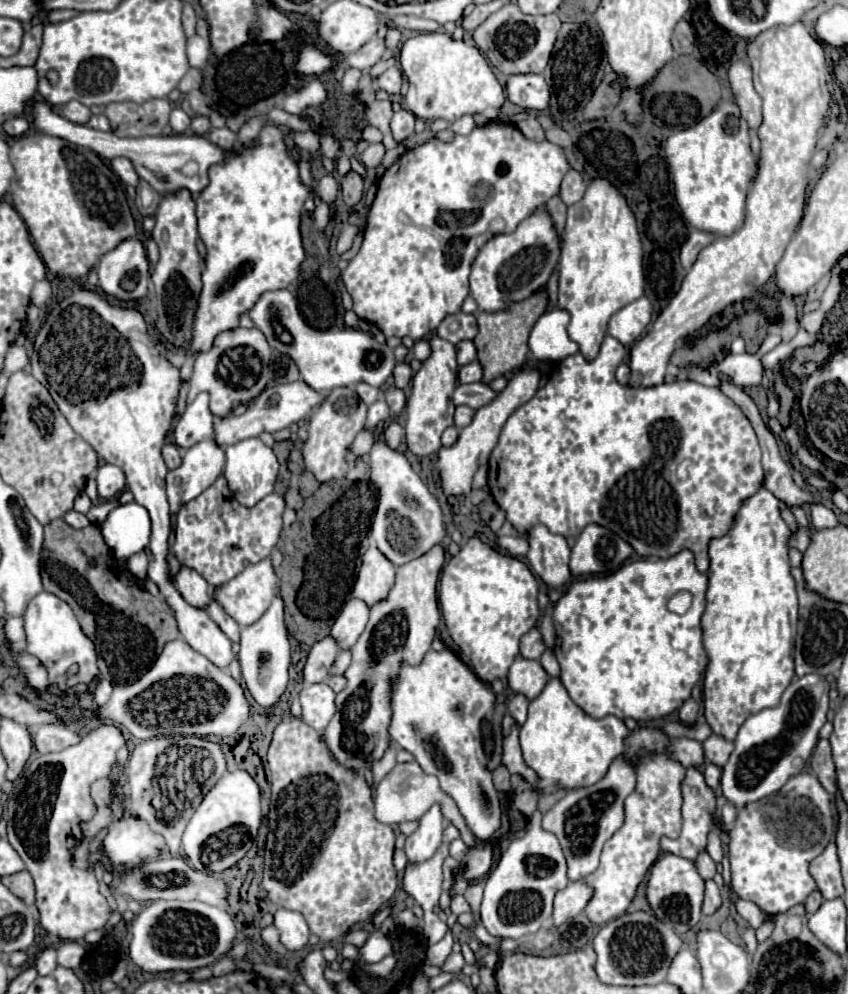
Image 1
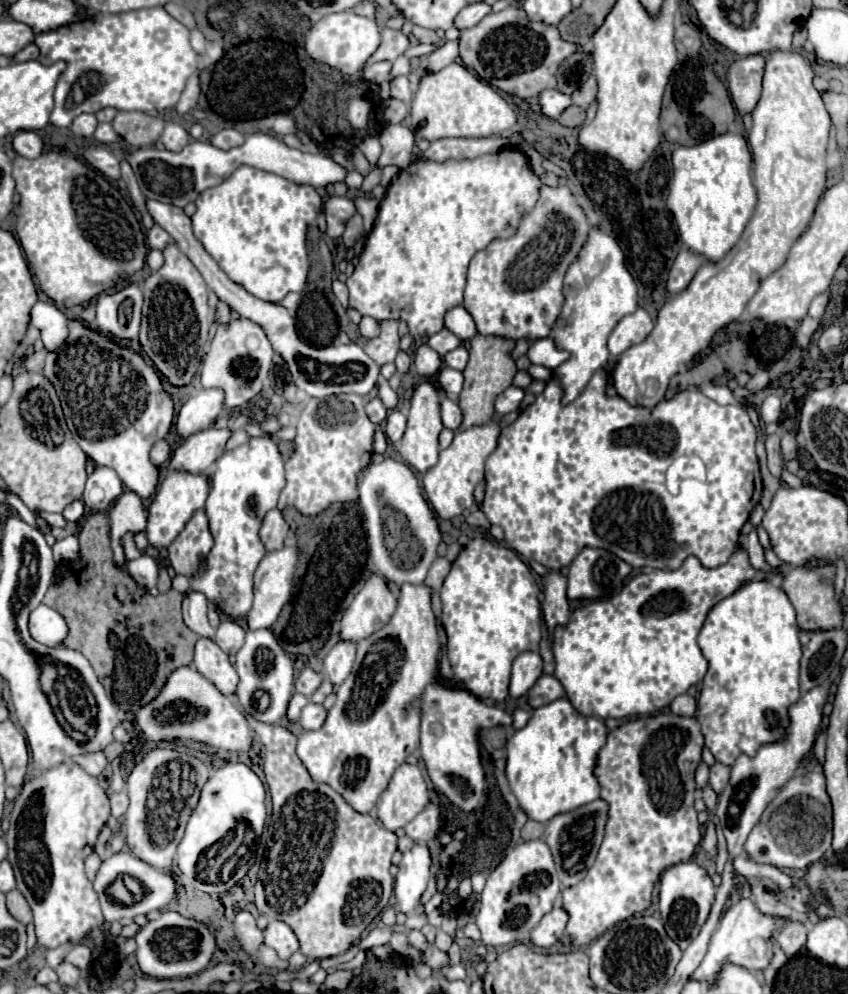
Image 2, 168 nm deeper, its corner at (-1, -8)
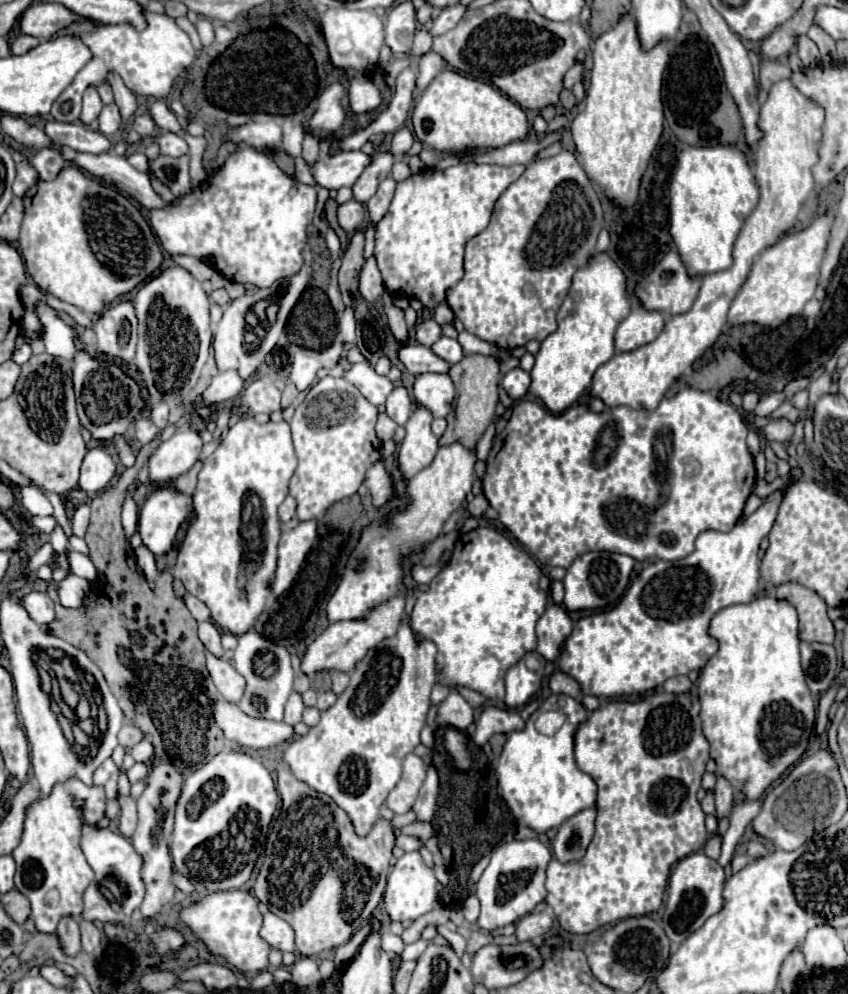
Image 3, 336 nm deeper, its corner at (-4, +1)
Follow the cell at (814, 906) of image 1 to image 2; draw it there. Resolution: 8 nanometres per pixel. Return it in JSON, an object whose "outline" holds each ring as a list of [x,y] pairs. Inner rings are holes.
{"outline":[[[790,922],[790,924],[784,924],[780,928],[780,932],[776,934],[778,936],[776,942],[778,942],[778,946],[782,948],[782,952],[786,956],[794,956],[794,954],[798,954],[804,948],[806,932],[808,932],[808,928],[804,924]]]}

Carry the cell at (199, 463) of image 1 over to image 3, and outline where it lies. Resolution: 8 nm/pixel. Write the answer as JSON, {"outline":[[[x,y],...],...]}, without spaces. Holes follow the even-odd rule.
{"outline":[[[159,485],[149,493],[139,511],[139,533],[153,555],[171,549],[181,523],[191,511],[191,495],[177,491],[173,485]]]}

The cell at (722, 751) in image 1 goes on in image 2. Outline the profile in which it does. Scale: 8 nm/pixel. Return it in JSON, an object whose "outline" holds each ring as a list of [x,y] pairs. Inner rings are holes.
{"outline":[[[714,764],[710,768],[710,786],[714,788],[714,792],[720,796],[720,792],[726,788],[728,784],[728,778],[730,778],[730,768],[728,766],[722,766],[722,764]]]}

